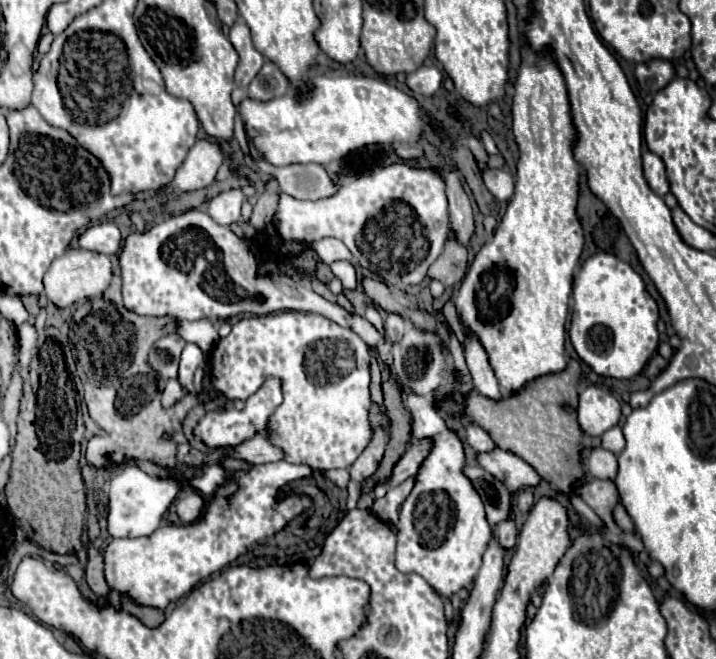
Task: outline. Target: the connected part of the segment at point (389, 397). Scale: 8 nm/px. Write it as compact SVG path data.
M386 381L382 383L384 391L384 405L386 405L386 415L390 419L390 443L386 447L386 455L378 467L378 471L364 481L362 489L364 493L370 493L376 485L388 483L390 481L390 469L398 463L406 447L410 445L410 411L402 403L402 391L392 383Z

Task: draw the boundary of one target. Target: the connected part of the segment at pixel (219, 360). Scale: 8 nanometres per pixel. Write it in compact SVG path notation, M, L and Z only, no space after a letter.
M282 311L264 317L244 317L232 325L228 337L220 339L208 357L212 385L230 401L248 399L268 377L282 379L284 401L270 419L270 443L284 449L288 463L304 463L314 469L348 469L370 443L370 351L350 329L344 329L318 313Z

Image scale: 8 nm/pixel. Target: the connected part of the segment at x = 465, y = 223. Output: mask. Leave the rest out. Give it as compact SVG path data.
M450 171L446 177L446 195L450 203L450 231L454 239L462 245L470 245L470 237L474 233L474 219L468 193L460 181L458 171Z

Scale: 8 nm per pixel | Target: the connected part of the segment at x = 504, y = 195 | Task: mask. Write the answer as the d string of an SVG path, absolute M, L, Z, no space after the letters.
M486 169L482 173L484 185L498 201L510 201L514 193L514 177L506 169Z

